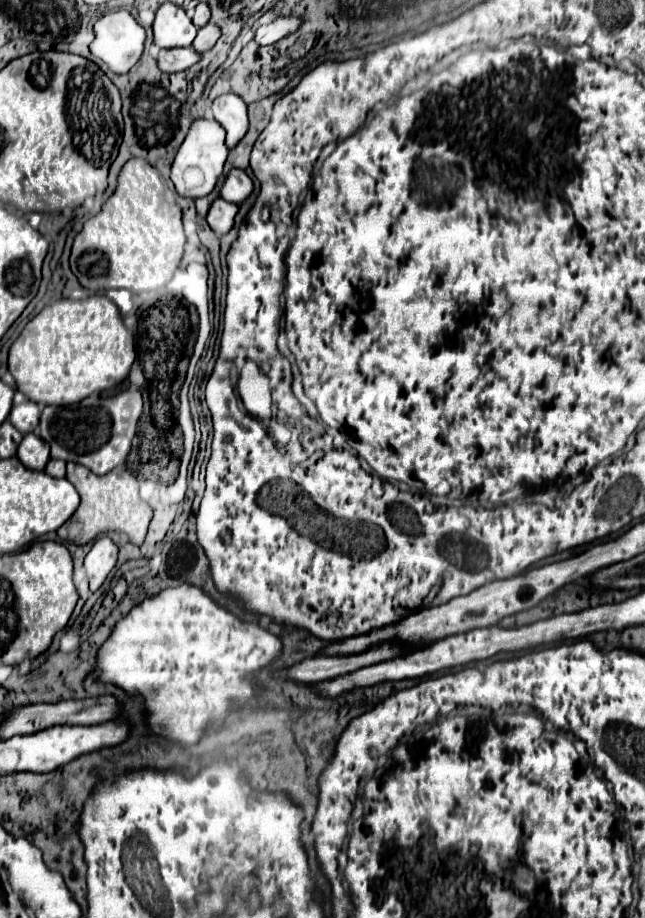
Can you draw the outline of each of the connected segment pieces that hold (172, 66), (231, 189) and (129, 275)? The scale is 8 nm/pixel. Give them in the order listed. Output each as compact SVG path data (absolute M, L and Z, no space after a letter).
M172 48L172 50L160 50L158 56L158 68L164 72L180 72L190 68L194 62L200 60L200 56L192 48Z
M234 168L226 176L226 182L222 186L222 198L232 204L242 204L252 194L252 190L254 190L252 178L246 172Z
M132 158L124 164L118 176L118 188L102 206L102 210L84 222L82 232L74 238L72 254L70 254L70 268L76 274L78 282L92 292L104 290L118 290L126 288L132 294L158 290L170 282L174 276L182 252L184 252L186 236L182 228L182 210L174 202L166 202L164 198L164 182L154 166L144 162L142 158Z

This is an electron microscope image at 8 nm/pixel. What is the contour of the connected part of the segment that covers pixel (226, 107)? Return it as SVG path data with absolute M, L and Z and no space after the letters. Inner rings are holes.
M222 94L212 102L216 122L226 130L226 146L234 148L248 132L248 108L238 94Z

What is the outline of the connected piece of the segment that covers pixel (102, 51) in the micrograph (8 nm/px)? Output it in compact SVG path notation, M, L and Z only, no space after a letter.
M116 10L116 12L106 12L94 22L94 42L90 44L90 52L100 58L112 72L116 74L126 74L142 56L144 50L144 40L146 32L144 28L132 18L128 10Z

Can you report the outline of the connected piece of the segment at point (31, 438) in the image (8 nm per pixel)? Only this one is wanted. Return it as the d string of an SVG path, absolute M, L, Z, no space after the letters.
M26 434L18 446L18 460L30 470L44 470L50 460L50 446L36 434Z

